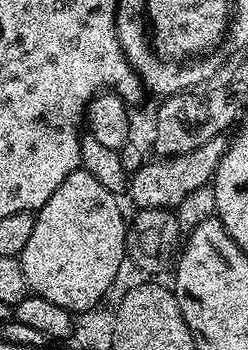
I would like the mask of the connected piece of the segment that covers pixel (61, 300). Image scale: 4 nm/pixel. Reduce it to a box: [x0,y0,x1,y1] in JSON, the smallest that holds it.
[19,170,128,313]

